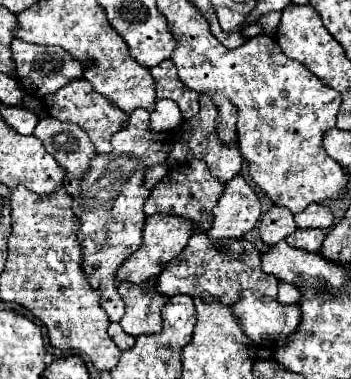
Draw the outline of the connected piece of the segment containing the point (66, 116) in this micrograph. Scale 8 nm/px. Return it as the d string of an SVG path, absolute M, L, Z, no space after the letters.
M80 77L76 81L70 81L68 85L64 85L64 89L58 89L54 95L44 97L42 99L42 107L52 117L56 117L60 121L76 123L78 127L82 127L88 133L90 141L94 143L96 153L108 153L112 149L110 137L128 123L128 115L124 111L116 109L116 105L112 105L106 97L102 97L100 93L96 93L92 89L92 85L84 77Z

